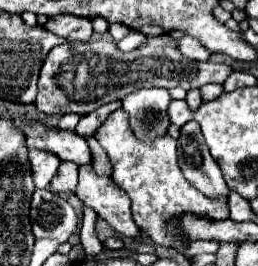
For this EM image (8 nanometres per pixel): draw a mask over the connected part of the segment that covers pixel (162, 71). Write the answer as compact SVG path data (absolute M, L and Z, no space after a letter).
M171 34L151 36L147 38L145 46L135 48L131 52L121 52L115 42L103 38L95 38L93 44L69 42L69 44L55 46L47 54L39 74L39 92L37 92L35 106L41 114L47 116L65 116L71 112L79 116L87 116L97 108L101 108L103 104L121 100L125 94L141 88L181 86L185 90L191 90L191 88L201 88L203 84L223 84L231 72L233 68L227 64L197 62L197 60L183 58Z

